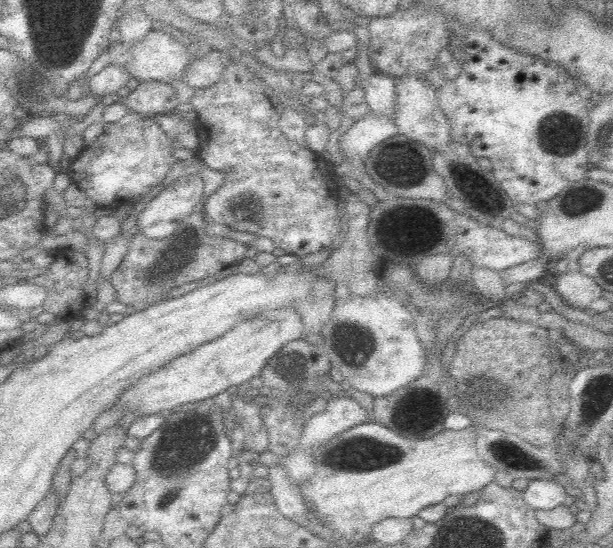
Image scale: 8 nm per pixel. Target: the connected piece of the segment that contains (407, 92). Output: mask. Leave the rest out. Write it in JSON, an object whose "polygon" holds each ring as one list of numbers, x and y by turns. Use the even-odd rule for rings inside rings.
{"polygon":[[403,76,397,80,397,106,395,106,394,118,393,122,401,135,425,146,433,154,449,148,451,127,438,106,435,90,423,78]]}

